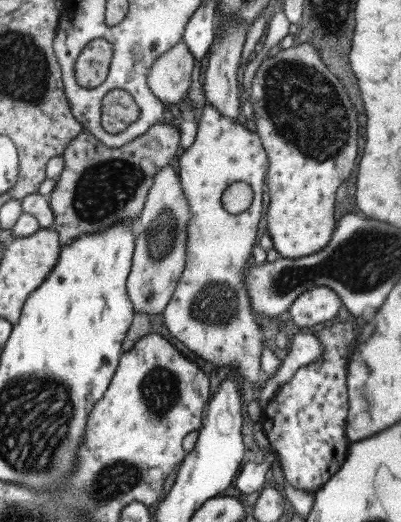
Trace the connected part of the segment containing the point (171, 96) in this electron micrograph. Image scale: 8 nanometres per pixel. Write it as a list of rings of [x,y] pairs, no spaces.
[[[183,41],[155,59],[147,83],[155,97],[163,103],[183,102],[191,85],[194,57]]]

